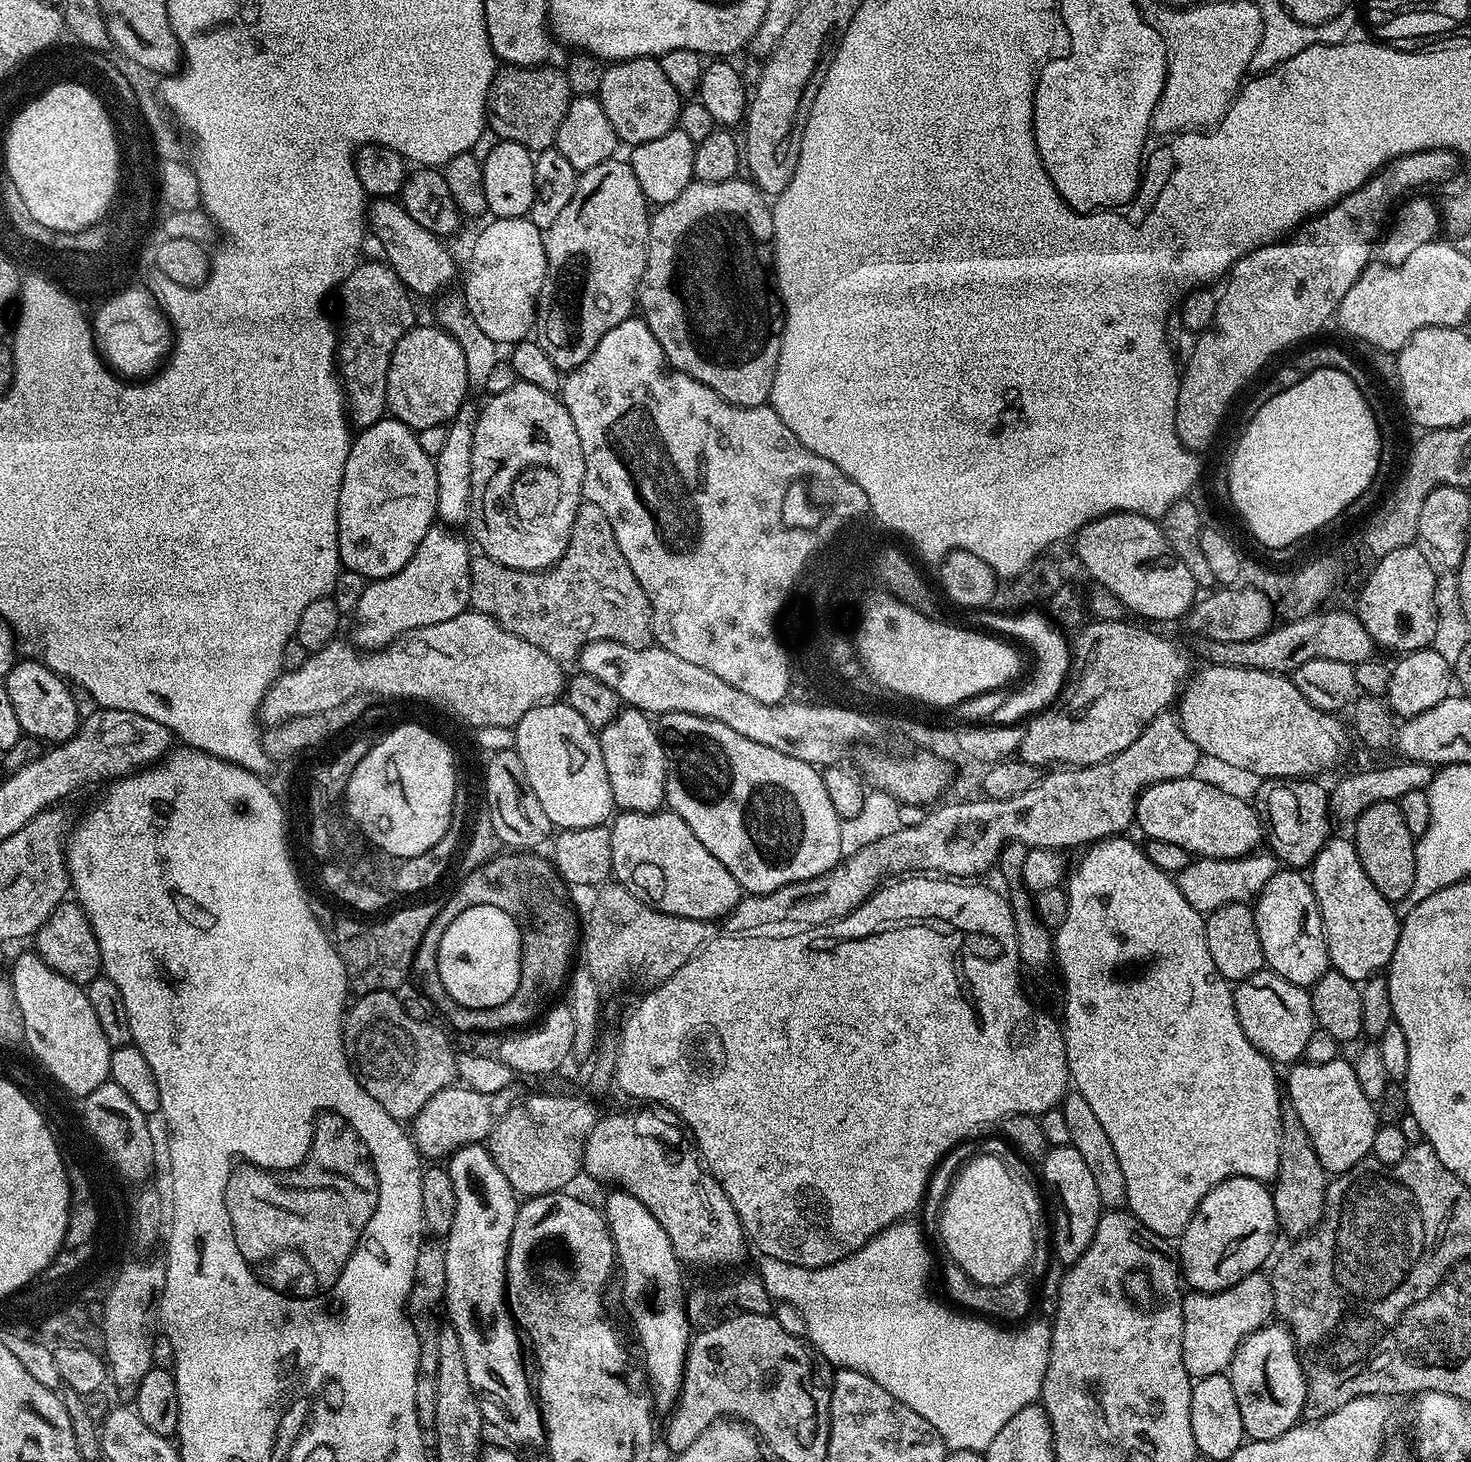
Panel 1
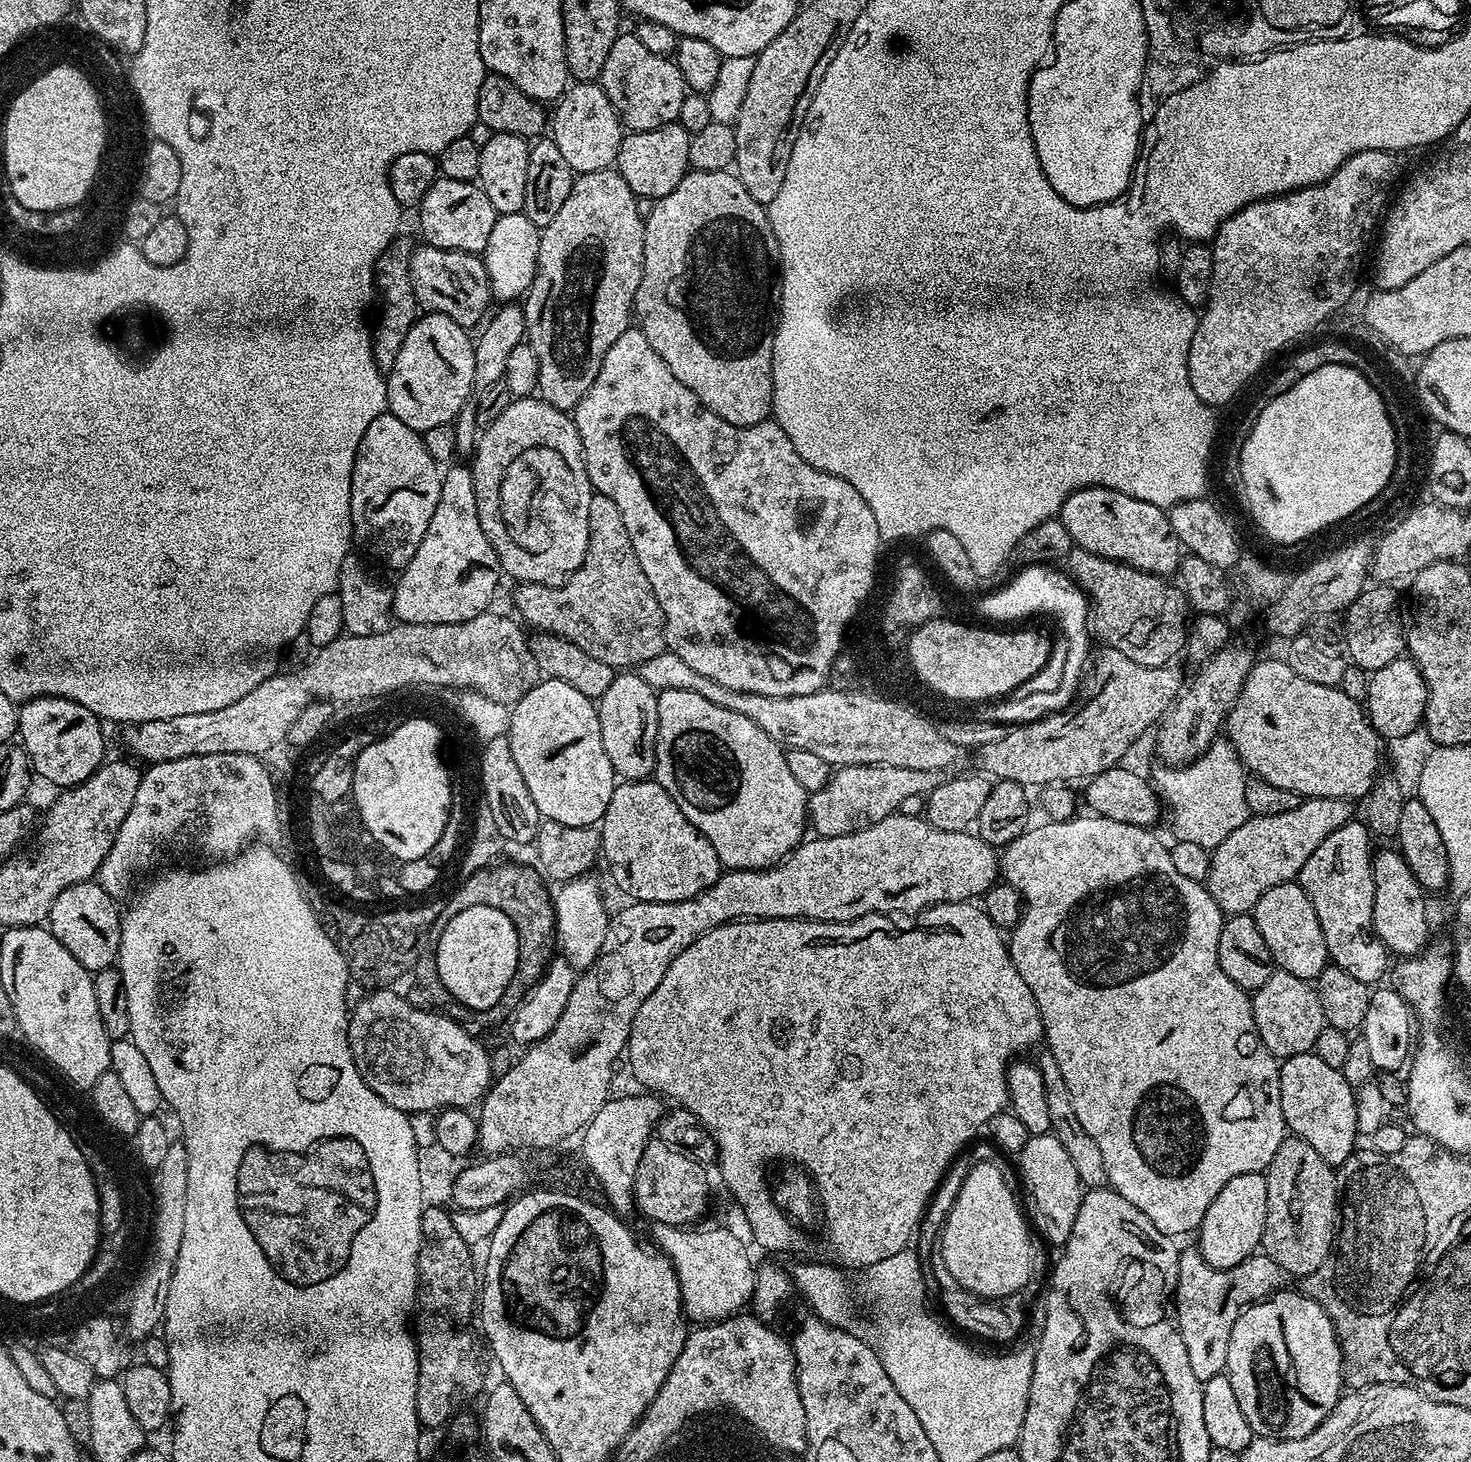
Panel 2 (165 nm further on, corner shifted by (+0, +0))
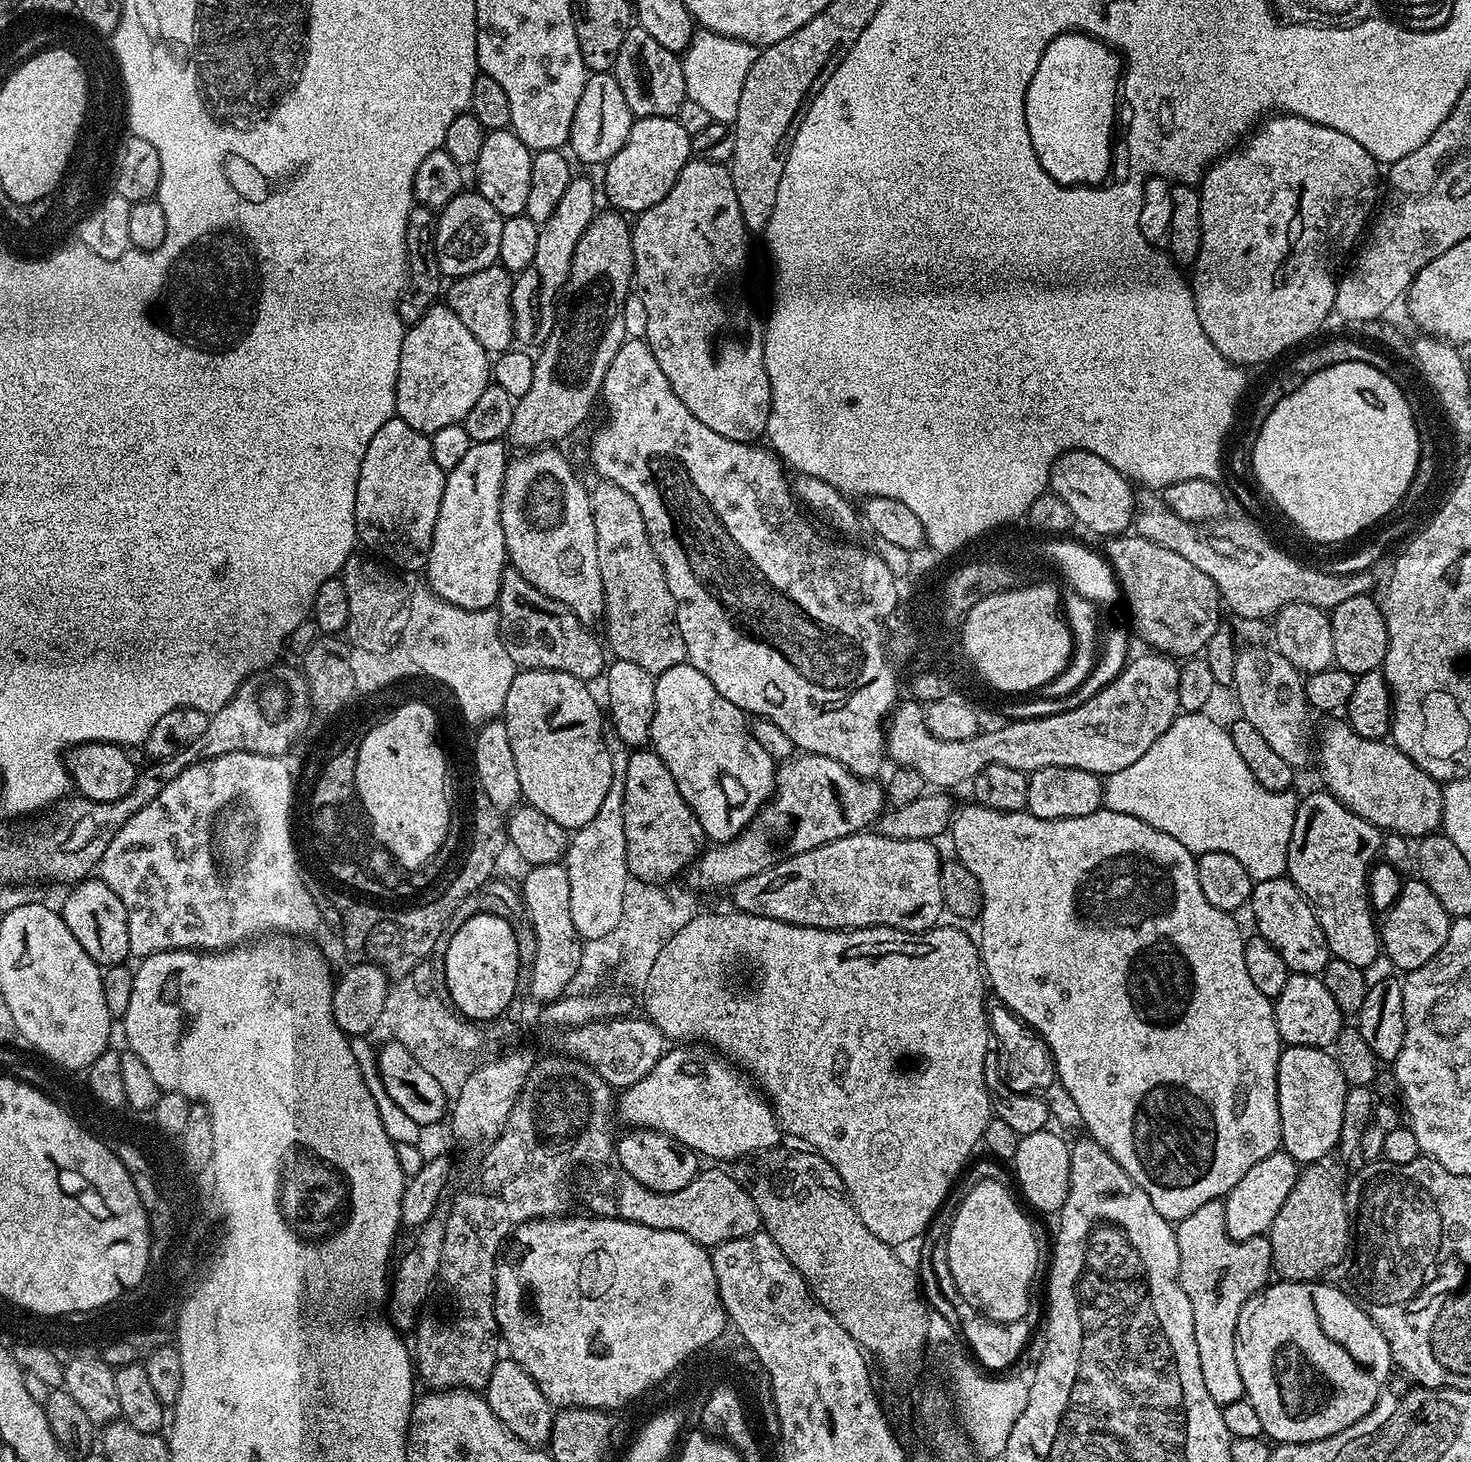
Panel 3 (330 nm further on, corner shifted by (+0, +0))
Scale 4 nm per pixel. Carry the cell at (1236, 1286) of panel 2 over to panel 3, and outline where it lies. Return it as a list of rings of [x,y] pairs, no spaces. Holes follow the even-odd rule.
[[[1223,1199],[1198,1206],[1194,1214],[1175,1225],[1180,1259],[1180,1285],[1190,1298],[1194,1314],[1194,1338],[1198,1342],[1198,1362],[1202,1366],[1202,1382],[1218,1405],[1245,1399],[1242,1374],[1238,1374],[1238,1358],[1234,1358],[1234,1338],[1238,1314],[1253,1294],[1261,1291],[1273,1275],[1270,1242],[1264,1236],[1249,1240],[1230,1238],[1226,1230]]]

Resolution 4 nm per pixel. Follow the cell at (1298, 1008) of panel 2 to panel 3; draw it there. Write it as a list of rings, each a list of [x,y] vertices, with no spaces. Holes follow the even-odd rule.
[[[1289,975],[1286,986],[1282,986],[1282,994],[1274,998],[1274,1007],[1278,1034],[1281,1041],[1288,1046],[1331,1049],[1341,1028],[1346,1024],[1345,1013],[1340,1011],[1338,1002],[1334,1002],[1320,976]]]

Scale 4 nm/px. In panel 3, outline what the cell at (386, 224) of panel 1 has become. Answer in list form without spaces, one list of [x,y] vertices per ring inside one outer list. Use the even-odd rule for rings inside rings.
[[[494,263],[486,270],[478,270],[469,276],[461,276],[453,279],[452,284],[447,285],[446,306],[458,314],[462,326],[478,338],[478,342],[489,354],[507,352],[513,347],[512,335],[512,281],[513,273],[499,263]]]

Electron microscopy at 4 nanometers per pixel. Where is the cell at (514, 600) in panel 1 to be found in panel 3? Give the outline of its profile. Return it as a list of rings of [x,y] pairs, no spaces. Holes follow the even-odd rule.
[[[596,482],[591,485],[590,495],[594,530],[598,538],[598,570],[602,570],[604,583],[606,624],[608,620],[607,647],[615,659],[634,662],[634,666],[642,666],[642,670],[652,676],[661,676],[670,670],[670,666],[678,666],[688,659],[686,642],[682,642],[682,634],[676,625],[674,594],[670,594],[670,586],[666,586],[662,562],[658,562],[658,554],[654,554],[654,546],[650,546],[644,520],[638,526],[624,526],[624,520],[612,522],[612,516],[626,514],[630,508],[630,499],[622,500],[626,495],[622,486],[601,486]],[[622,528],[632,528],[636,534],[630,544],[616,540],[614,534]]]

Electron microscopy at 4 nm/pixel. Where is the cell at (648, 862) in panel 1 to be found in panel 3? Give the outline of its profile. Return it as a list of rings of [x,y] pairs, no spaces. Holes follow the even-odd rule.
[[[651,750],[631,753],[625,786],[626,862],[633,877],[646,883],[667,885],[676,875],[695,865],[706,847],[706,837],[694,810],[682,798],[666,762]]]

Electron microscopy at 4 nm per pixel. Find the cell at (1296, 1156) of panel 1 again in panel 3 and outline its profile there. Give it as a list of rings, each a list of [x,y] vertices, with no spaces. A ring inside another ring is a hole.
[[[1324,1166],[1305,1167],[1297,1175],[1294,1190],[1290,1190],[1286,1202],[1282,1202],[1266,1233],[1272,1251],[1272,1267],[1280,1280],[1319,1281],[1350,1251],[1354,1228],[1350,1220],[1348,1224],[1349,1201],[1345,1189],[1320,1167]]]

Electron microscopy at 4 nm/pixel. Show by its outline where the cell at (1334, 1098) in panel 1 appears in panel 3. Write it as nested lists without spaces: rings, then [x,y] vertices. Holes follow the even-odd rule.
[[[1288,1046],[1283,1049],[1278,1058],[1278,1078],[1276,1079],[1278,1086],[1278,1110],[1280,1111],[1280,1142],[1283,1151],[1288,1152],[1296,1159],[1297,1165],[1312,1166],[1320,1160],[1323,1156],[1328,1156],[1331,1152],[1337,1151],[1340,1135],[1342,1134],[1342,1106],[1346,1102],[1346,1094],[1348,1093],[1349,1084],[1344,1081],[1342,1070],[1338,1070],[1338,1062],[1335,1055],[1331,1051],[1322,1048],[1311,1048],[1310,1046]]]

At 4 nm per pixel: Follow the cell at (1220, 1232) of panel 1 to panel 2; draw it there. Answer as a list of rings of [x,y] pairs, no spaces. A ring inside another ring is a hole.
[[[1264,1172],[1238,1174],[1210,1202],[1210,1210],[1200,1220],[1198,1251],[1215,1268],[1233,1268],[1250,1258],[1260,1248],[1260,1239],[1266,1230],[1266,1175]]]

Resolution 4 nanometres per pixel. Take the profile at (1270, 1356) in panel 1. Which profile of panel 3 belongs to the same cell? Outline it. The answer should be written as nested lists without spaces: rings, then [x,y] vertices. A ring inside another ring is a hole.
[[[1280,1280],[1272,1282],[1263,1290],[1256,1292],[1242,1306],[1242,1314],[1238,1314],[1238,1326],[1234,1338],[1234,1358],[1238,1358],[1238,1374],[1242,1374],[1244,1395],[1254,1406],[1258,1419],[1262,1421],[1262,1433],[1269,1441],[1281,1444],[1309,1444],[1315,1440],[1325,1440],[1358,1422],[1378,1402],[1380,1393],[1385,1391],[1388,1375],[1394,1372],[1392,1351],[1378,1326],[1364,1311],[1330,1282],[1313,1282],[1310,1280]]]

